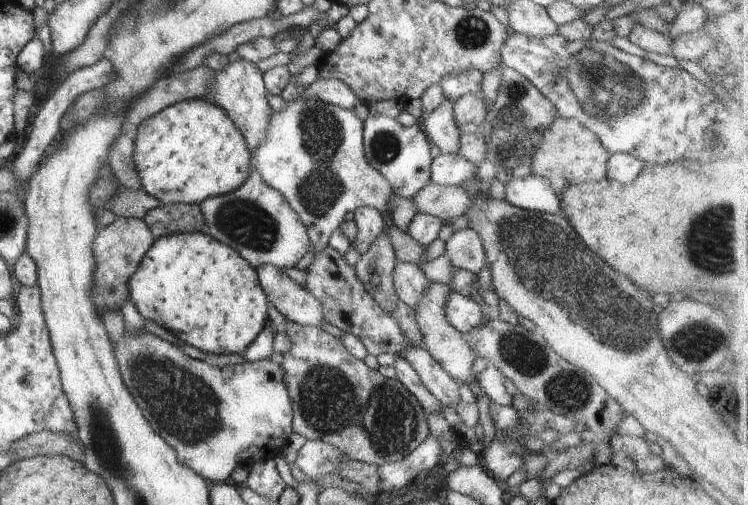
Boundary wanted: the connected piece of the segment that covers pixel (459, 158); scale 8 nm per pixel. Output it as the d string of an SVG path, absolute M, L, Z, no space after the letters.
M440 154L430 164L430 182L440 186L460 186L477 178L478 168L462 155Z

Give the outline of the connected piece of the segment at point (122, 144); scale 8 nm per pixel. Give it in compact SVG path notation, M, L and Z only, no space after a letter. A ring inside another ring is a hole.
M122 133L110 146L108 162L110 170L118 179L120 187L128 187L135 191L142 189L140 176L133 159L134 137Z

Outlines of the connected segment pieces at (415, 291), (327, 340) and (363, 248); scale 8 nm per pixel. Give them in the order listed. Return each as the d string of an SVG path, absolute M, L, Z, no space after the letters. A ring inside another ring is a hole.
M397 261L393 272L393 284L398 298L416 311L418 300L422 298L422 292L428 288L426 284L430 284L430 281L421 265Z
M286 322L290 348L283 352L284 382L292 399L293 430L307 440L324 441L344 452L349 459L360 460L374 466L398 462L406 458L430 436L428 414L416 397L396 378L384 377L370 369L362 359L354 357L340 342L318 326L302 326Z
M369 206L360 207L354 211L354 222L358 233L352 246L363 255L368 252L368 248L372 248L372 242L383 233L387 224L382 213Z

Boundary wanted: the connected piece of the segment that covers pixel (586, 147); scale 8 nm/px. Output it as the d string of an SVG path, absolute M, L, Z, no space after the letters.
M557 117L544 130L541 142L531 158L531 174L543 176L550 180L553 191L560 196L561 192L575 183L600 181L607 178L607 164L611 152L608 152L598 136L588 128L584 128L579 120L564 120Z

